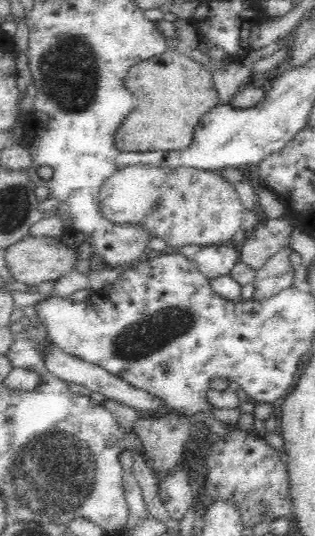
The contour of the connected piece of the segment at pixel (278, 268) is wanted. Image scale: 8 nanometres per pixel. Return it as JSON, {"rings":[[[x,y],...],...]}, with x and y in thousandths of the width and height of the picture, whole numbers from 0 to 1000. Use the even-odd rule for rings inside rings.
{"rings":[[[924,459],[902,463],[816,504],[803,524],[810,541],[800,554],[851,556],[933,530],[937,502],[917,485],[927,470]]]}

